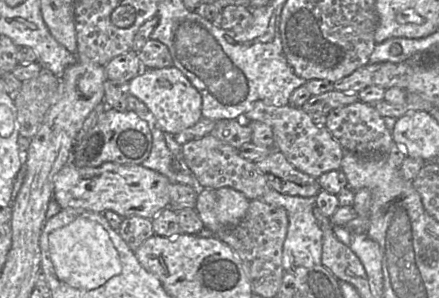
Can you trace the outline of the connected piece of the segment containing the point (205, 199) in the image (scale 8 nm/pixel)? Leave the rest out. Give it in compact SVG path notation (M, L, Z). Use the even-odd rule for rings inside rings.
M204 188L199 192L195 211L206 231L202 236L214 236L219 231L238 225L249 208L248 200L232 188Z

